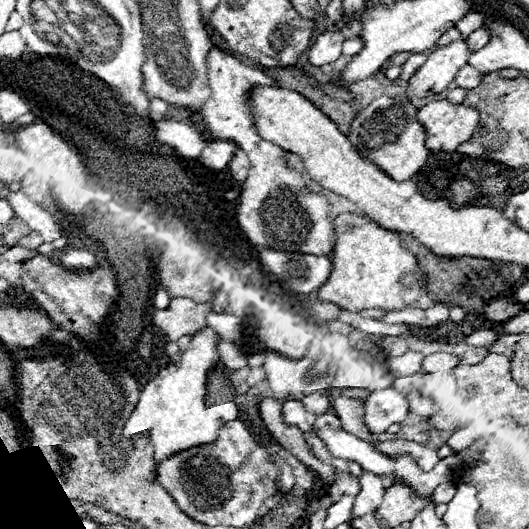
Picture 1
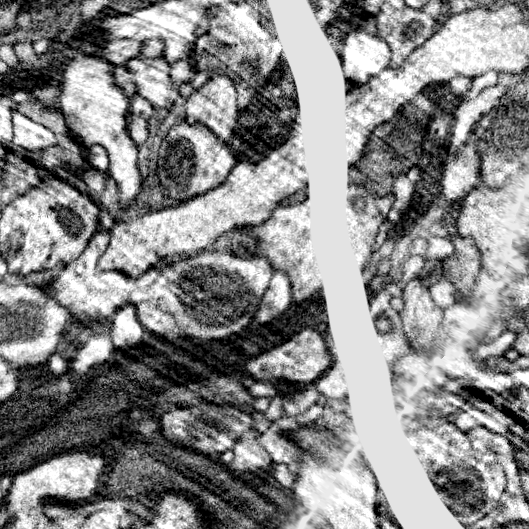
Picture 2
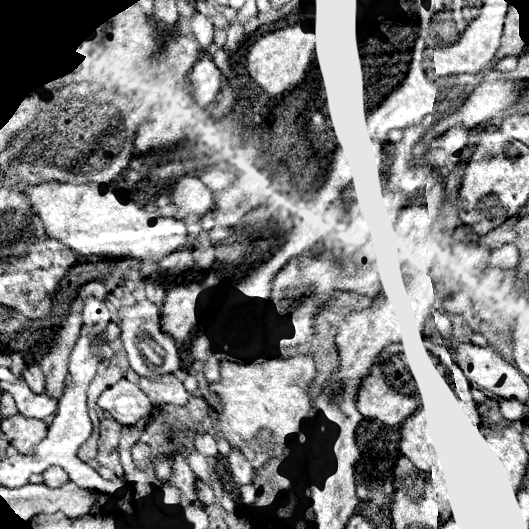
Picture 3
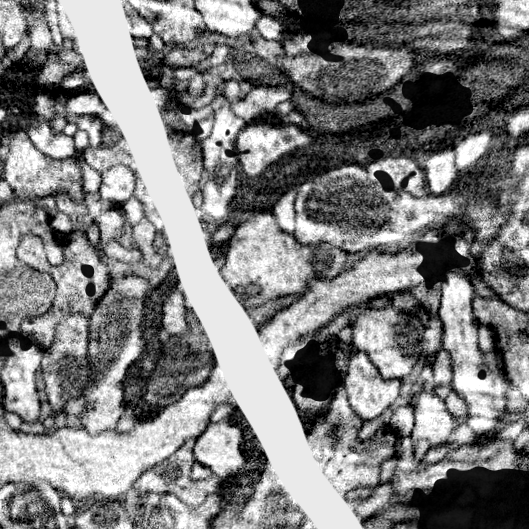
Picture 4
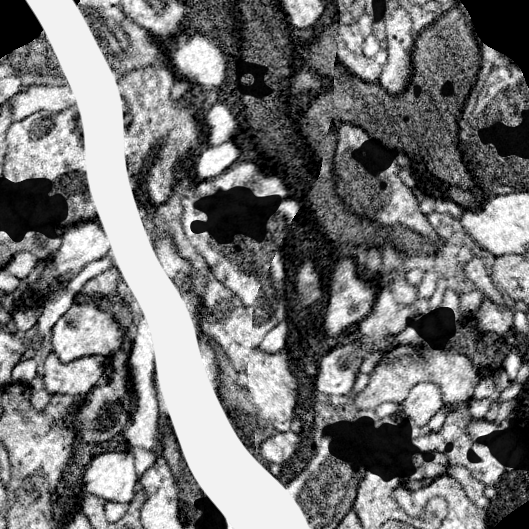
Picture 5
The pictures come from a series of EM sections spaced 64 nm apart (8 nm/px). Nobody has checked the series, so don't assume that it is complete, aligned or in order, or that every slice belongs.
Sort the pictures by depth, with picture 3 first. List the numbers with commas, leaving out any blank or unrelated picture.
3, 1, 2, 4, 5

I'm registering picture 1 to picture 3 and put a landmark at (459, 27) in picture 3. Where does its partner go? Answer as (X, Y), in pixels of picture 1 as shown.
(103, 22)

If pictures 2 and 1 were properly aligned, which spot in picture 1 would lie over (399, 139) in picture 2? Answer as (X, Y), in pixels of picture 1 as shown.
(479, 278)

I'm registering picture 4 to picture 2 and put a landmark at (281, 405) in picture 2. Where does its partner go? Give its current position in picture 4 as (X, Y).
(276, 101)

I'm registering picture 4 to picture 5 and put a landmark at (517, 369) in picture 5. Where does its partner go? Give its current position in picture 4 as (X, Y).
(74, 103)

